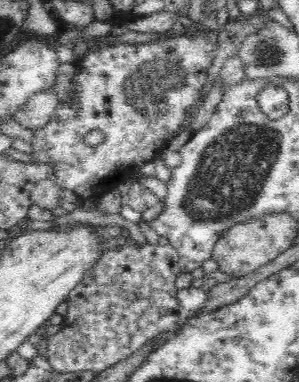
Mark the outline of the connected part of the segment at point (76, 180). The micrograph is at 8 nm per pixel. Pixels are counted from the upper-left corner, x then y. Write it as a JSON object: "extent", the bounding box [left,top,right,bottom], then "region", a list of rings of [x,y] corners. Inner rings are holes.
{"extent":[28,23,218,204],"region":[[[200,23],[188,25],[182,33],[158,43],[115,46],[90,51],[74,66],[74,77],[68,95],[60,103],[46,125],[29,129],[28,157],[34,162],[57,163],[58,204],[66,200],[96,200],[103,193],[116,193],[123,183],[135,178],[143,164],[153,162],[168,143],[186,129],[196,129],[196,114],[204,102],[204,89],[210,87],[210,71],[218,59],[217,47],[210,43],[211,30]],[[80,104],[76,113],[74,106]],[[90,131],[100,131],[104,139],[98,145],[86,143]]]}

